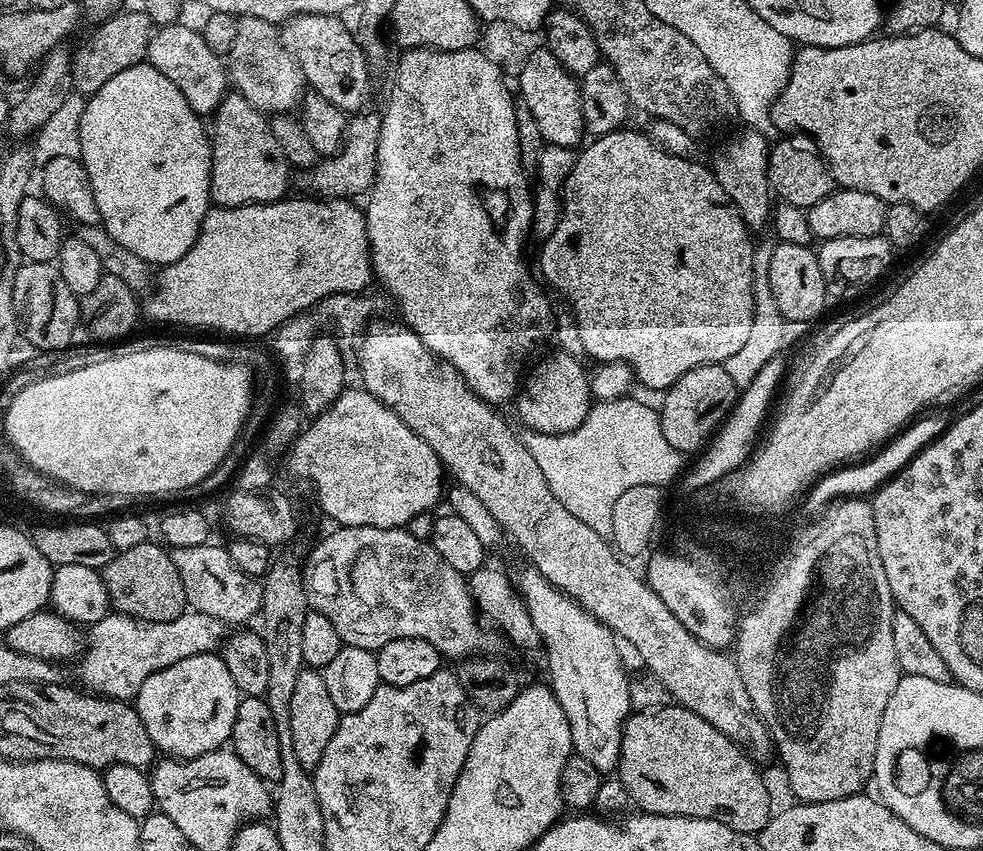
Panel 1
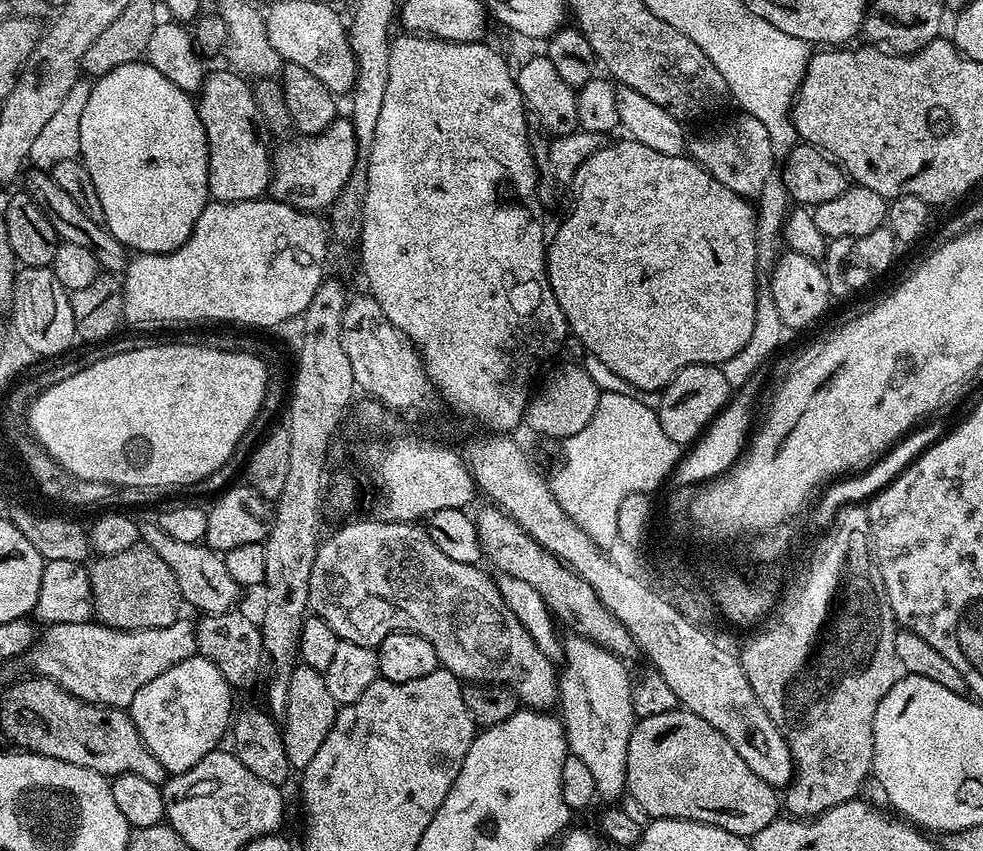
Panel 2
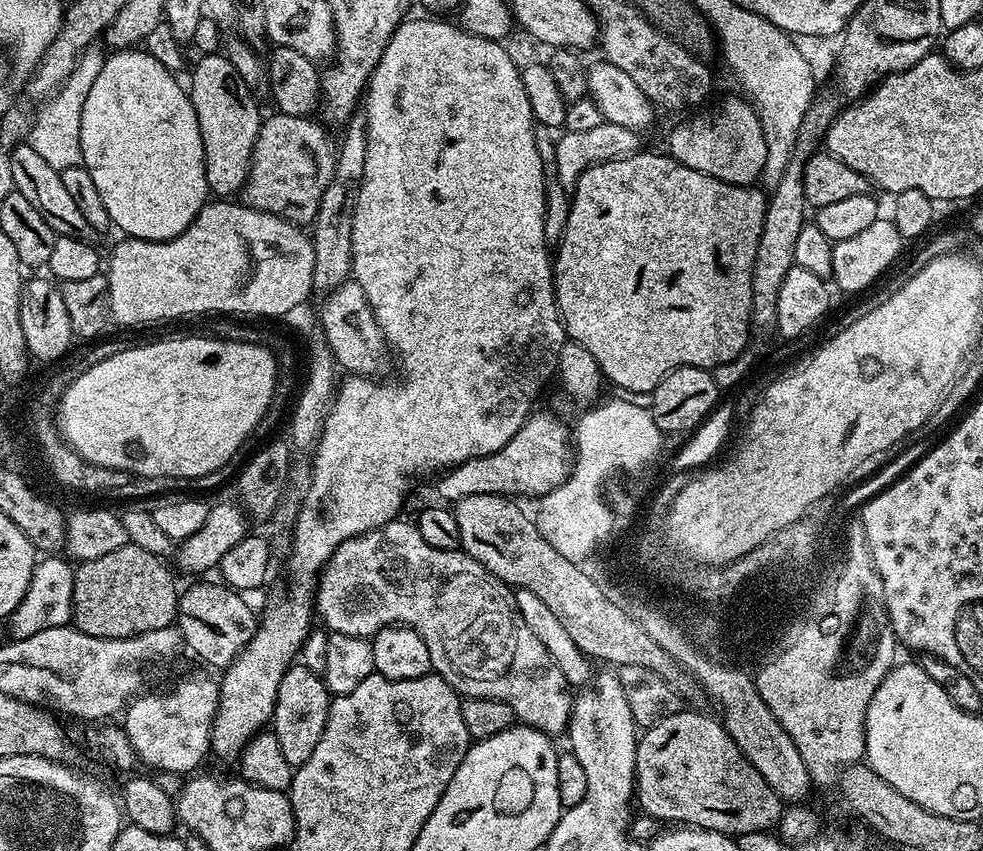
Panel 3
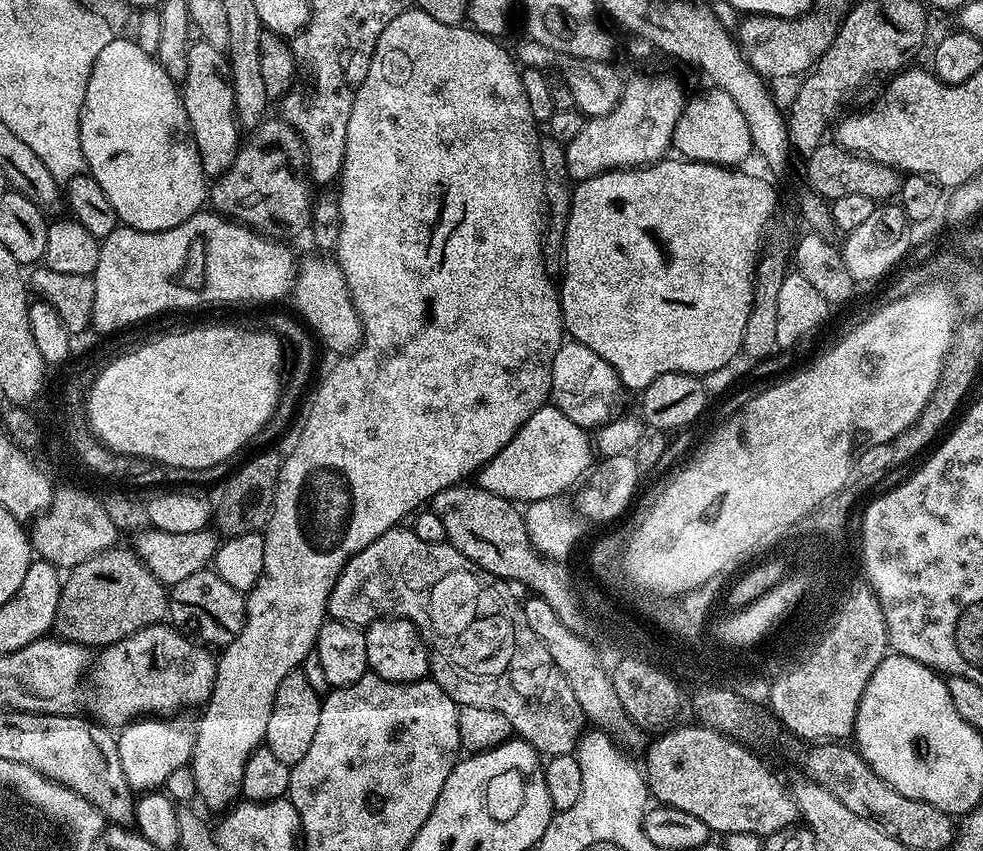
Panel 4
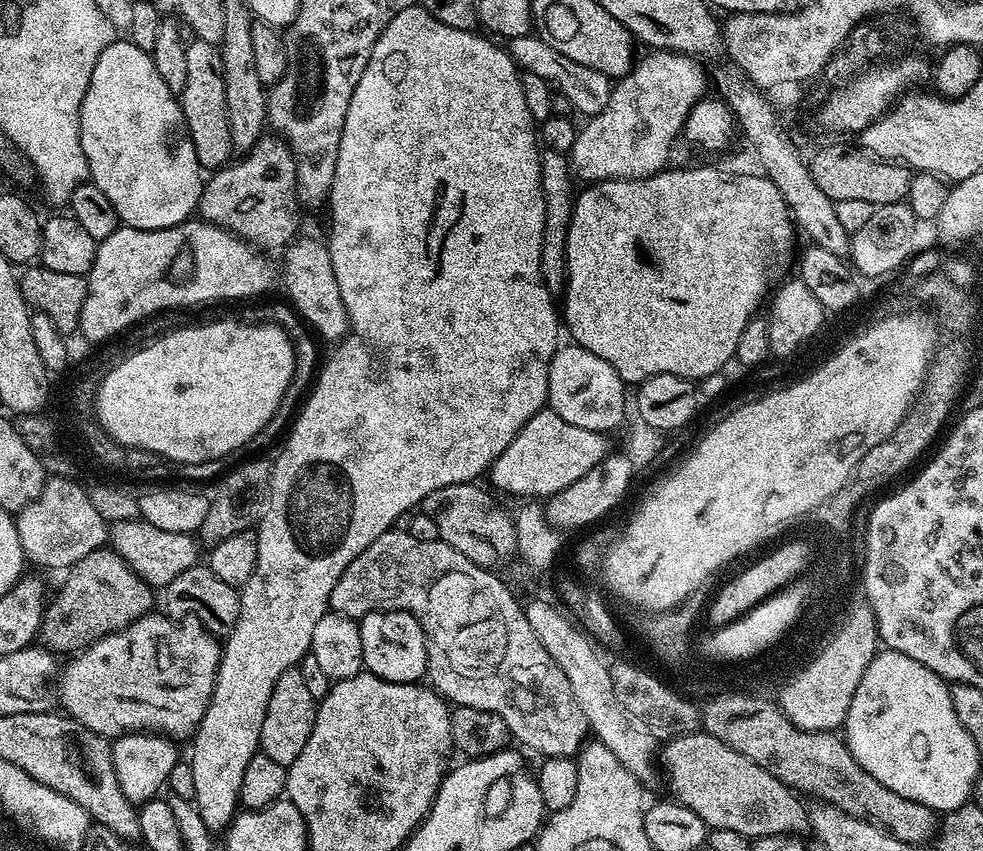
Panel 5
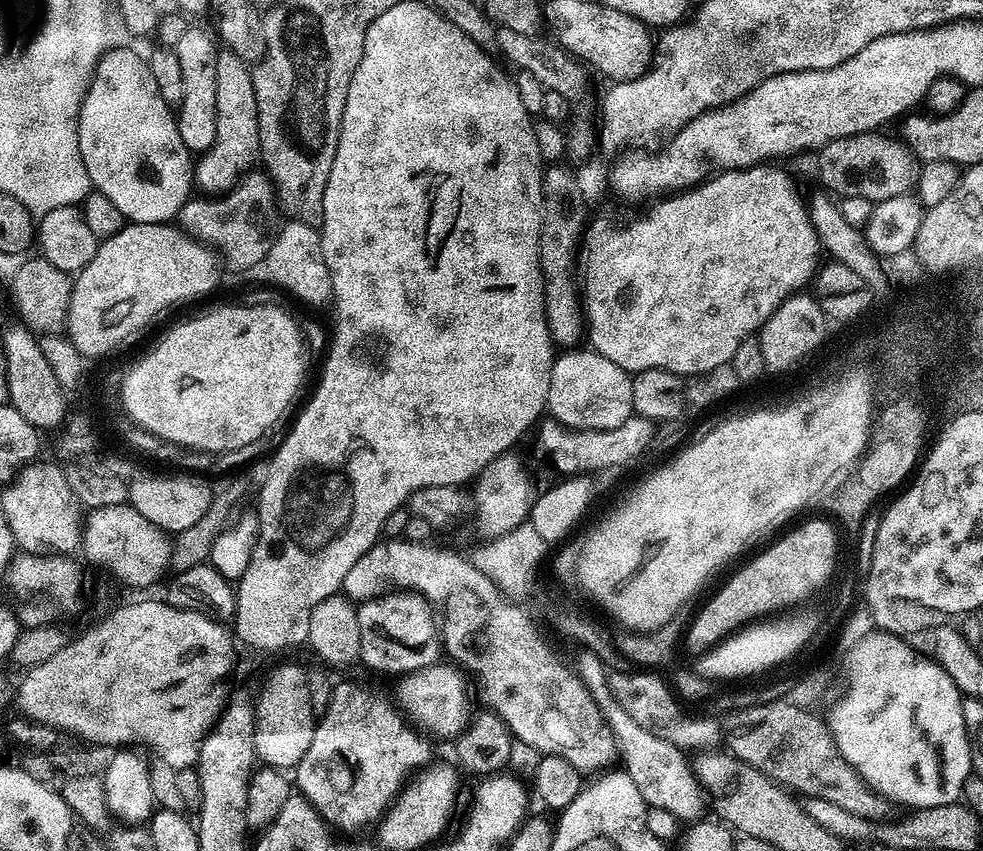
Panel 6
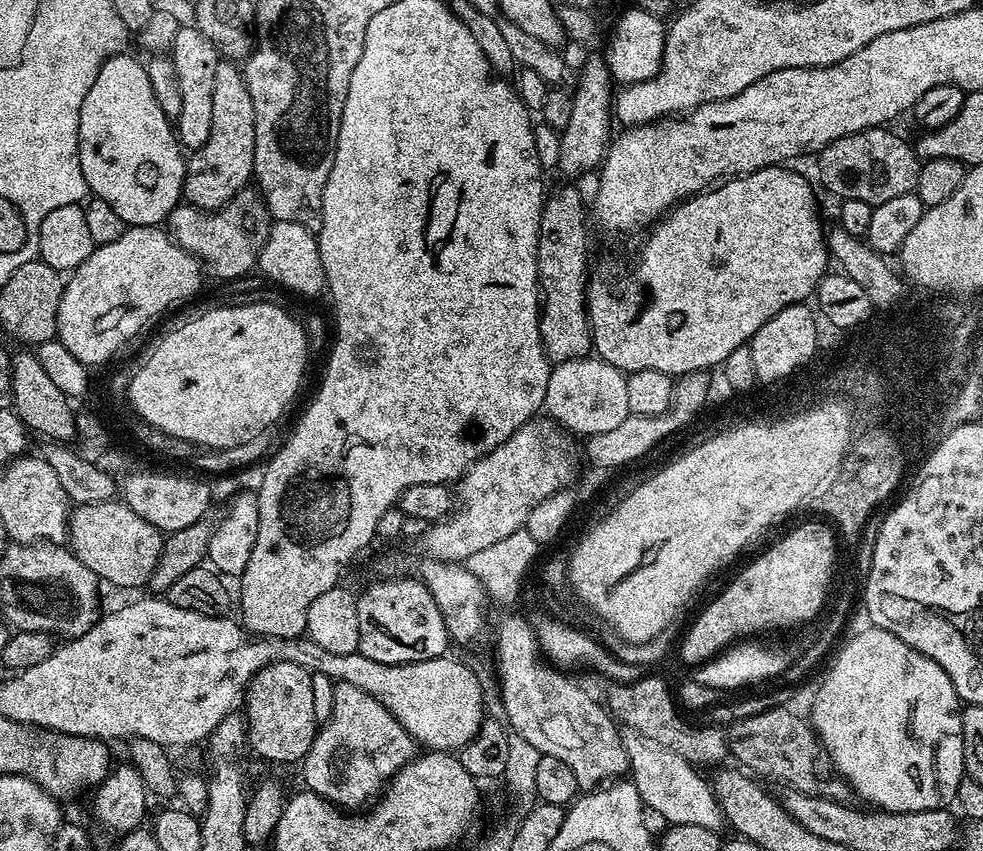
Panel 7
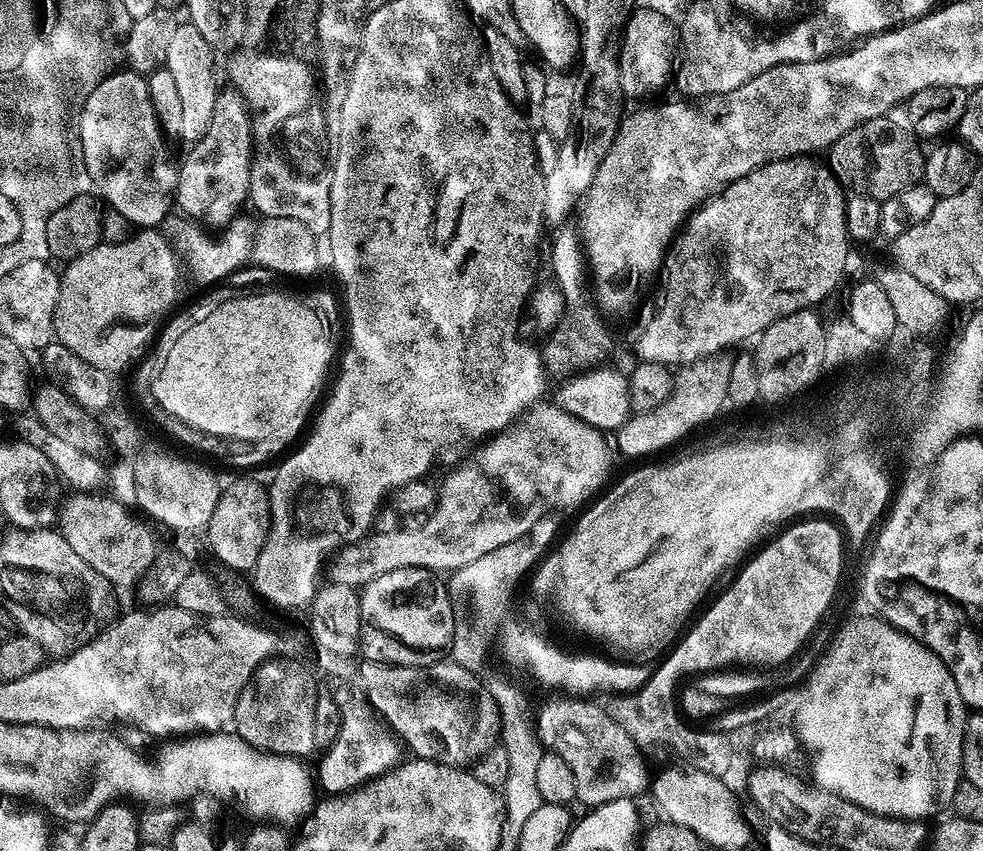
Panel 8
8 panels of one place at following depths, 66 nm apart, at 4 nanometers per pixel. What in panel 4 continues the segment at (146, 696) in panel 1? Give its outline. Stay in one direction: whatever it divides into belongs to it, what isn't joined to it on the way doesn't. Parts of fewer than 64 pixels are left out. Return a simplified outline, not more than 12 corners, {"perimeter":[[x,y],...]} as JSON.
{"perimeter":[[176,718],[119,729],[134,790],[156,790],[189,763],[196,733]]}

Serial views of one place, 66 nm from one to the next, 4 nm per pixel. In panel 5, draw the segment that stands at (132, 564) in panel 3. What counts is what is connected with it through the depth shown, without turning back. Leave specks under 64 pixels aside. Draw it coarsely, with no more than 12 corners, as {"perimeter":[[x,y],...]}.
{"perimeter":[[105,546],[67,569],[39,643],[75,653],[153,611]]}

